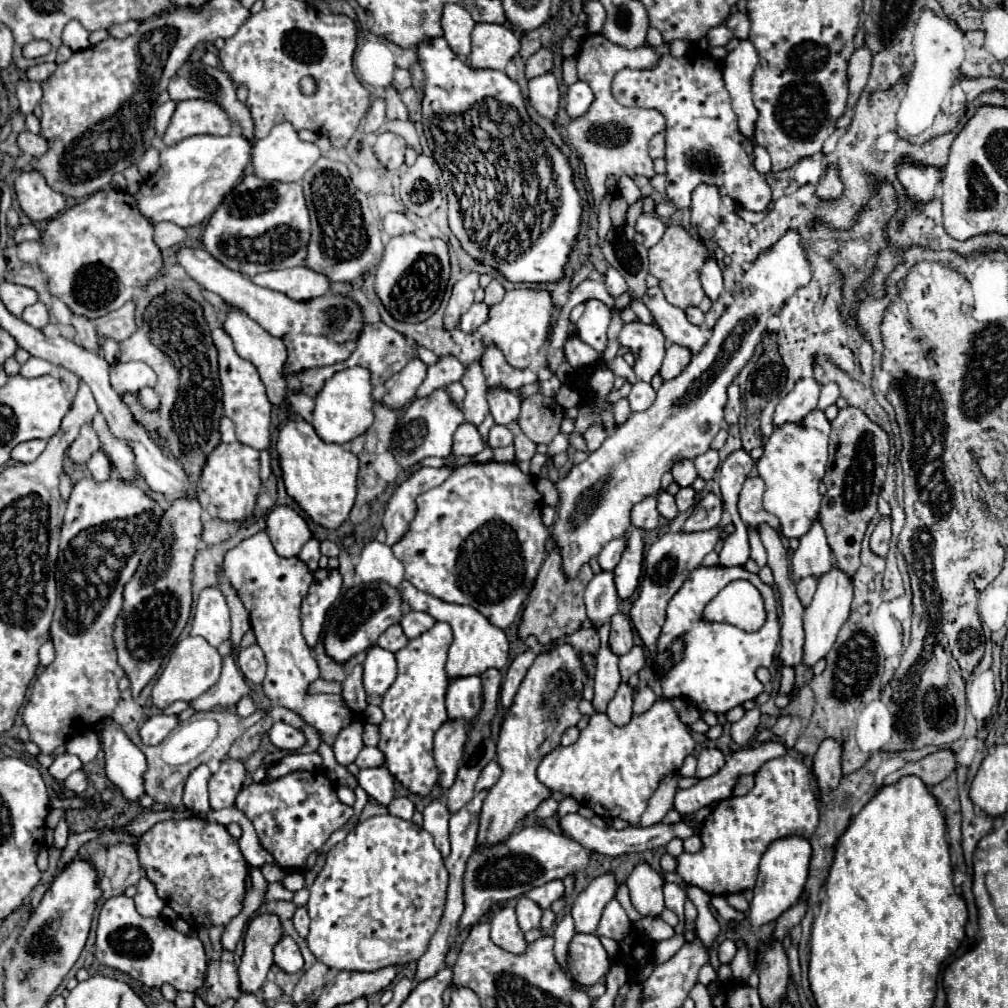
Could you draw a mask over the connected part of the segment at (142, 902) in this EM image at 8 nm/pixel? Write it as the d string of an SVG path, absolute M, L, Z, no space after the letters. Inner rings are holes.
M141 877L141 881L137 883L135 905L137 905L139 915L143 915L143 917L159 917L167 903L165 903L165 899L161 899L157 895L155 885L147 877Z

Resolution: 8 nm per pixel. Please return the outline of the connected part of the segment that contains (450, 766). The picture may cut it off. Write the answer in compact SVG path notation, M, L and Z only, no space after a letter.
M445 721L435 735L435 765L439 769L441 789L449 789L457 777L465 739L467 731L463 721Z

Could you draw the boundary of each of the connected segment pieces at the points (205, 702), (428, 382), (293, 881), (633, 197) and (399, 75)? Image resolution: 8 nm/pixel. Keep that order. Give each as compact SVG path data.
M229 655L229 657L225 657L219 683L215 687L211 687L209 691L205 691L201 697L193 699L189 705L193 711L211 711L215 707L237 705L237 701L243 695L249 695L249 687L245 683L239 667L235 665L235 659Z
M441 357L437 365L431 365L427 369L427 377L417 389L417 397L427 397L437 389L445 389L447 385L461 381L461 375L465 373L465 367L455 357Z
M288 873L285 878L282 880L281 883L283 883L283 886L292 891L292 892L296 892L299 889L302 889L303 887L305 887L305 879L303 877L304 875L302 873Z
M628 176L619 178L617 188L629 205L637 202L642 196L633 179Z
M397 69L397 71L395 71L393 87L395 87L399 93L411 87L411 75L409 75L409 71L407 71L407 69Z

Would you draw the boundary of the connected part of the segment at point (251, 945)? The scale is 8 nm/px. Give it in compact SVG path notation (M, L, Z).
M275 913L255 915L245 931L245 953L239 965L241 991L257 993L273 965L273 947L283 935L283 925Z

